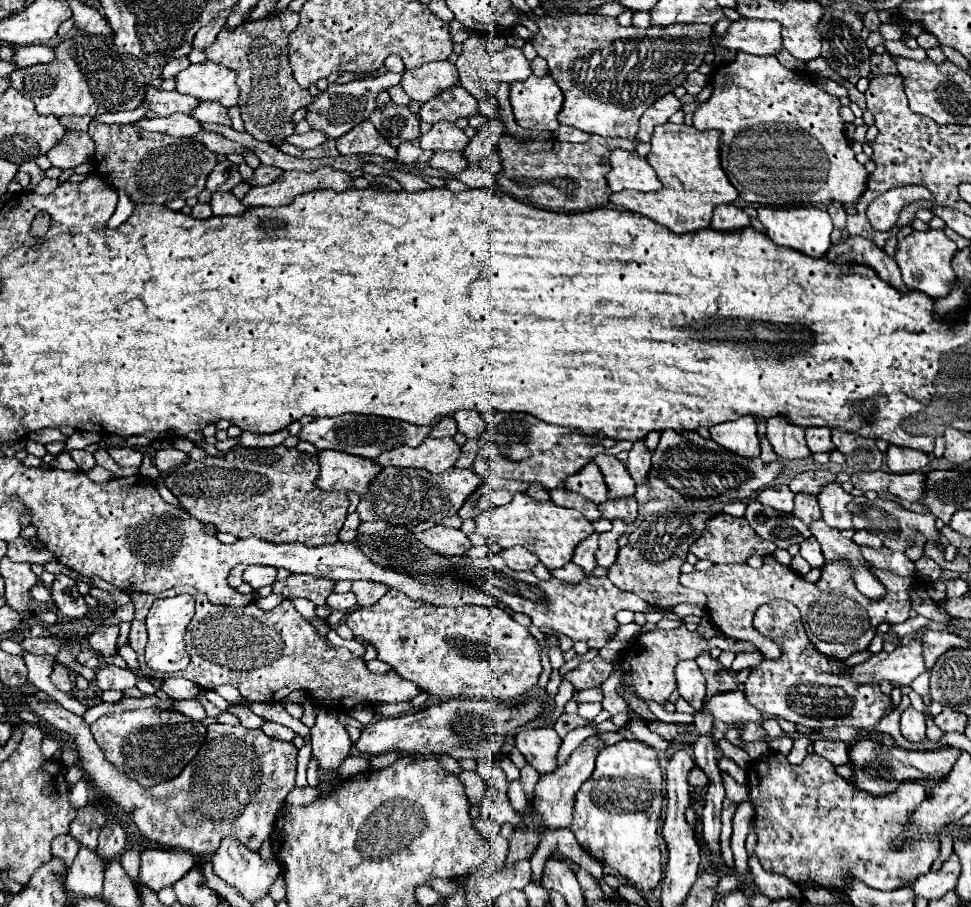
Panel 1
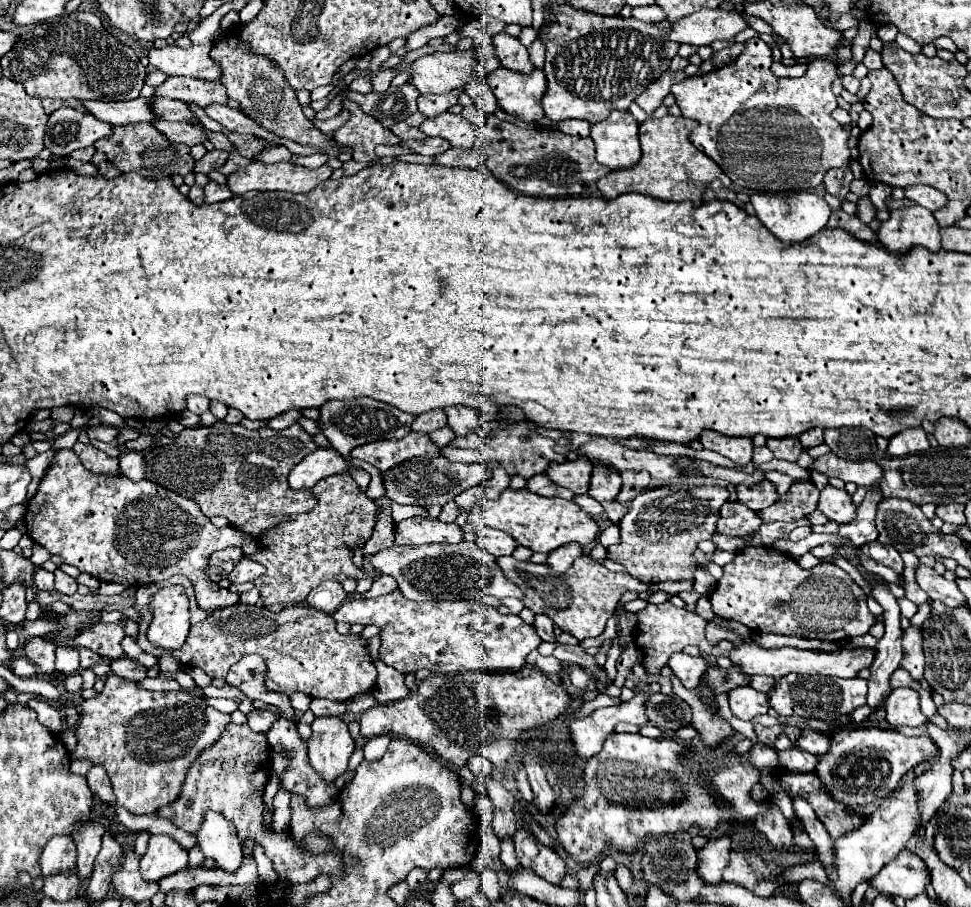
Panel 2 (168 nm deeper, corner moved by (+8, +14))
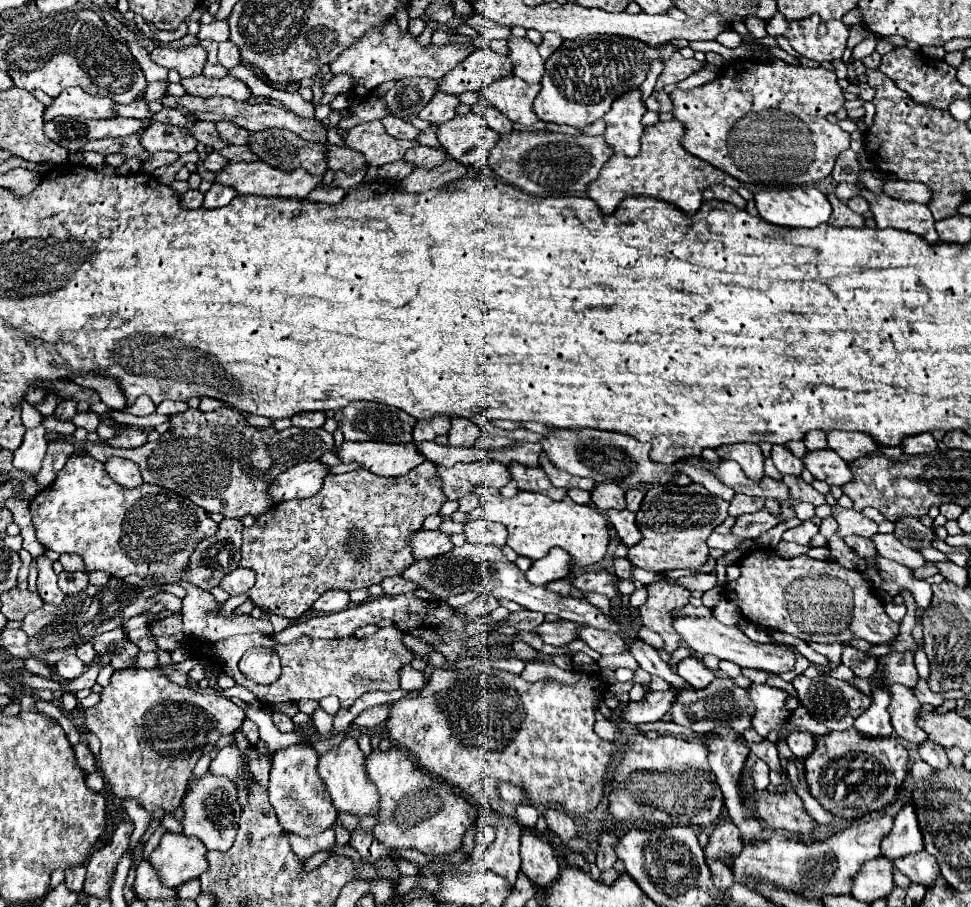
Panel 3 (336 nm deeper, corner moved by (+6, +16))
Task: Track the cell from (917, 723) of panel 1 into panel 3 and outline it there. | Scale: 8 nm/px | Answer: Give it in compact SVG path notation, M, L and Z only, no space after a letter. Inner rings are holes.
M893 684L889 694L891 694L889 716L891 716L891 724L893 724L893 730L897 732L897 736L907 742L913 742L913 744L921 744L923 740L927 740L925 732L921 728L917 728L917 716L919 716L921 704L915 698L915 694L911 692L911 688Z

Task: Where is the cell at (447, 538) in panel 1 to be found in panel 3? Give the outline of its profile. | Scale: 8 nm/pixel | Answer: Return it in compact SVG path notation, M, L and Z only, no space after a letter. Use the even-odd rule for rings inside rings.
M419 530L411 538L411 548L415 560L431 560L447 554L453 548L453 542L447 534L441 534L439 530Z

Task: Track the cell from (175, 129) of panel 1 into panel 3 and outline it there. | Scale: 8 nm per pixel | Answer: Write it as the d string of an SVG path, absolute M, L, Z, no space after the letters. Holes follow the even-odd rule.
M67 88L45 108L43 120L49 122L57 116L83 116L83 118L111 118L113 100L89 96L81 88Z

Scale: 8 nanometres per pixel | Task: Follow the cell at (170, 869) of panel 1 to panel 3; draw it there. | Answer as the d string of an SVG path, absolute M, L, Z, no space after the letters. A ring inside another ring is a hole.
M165 832L161 844L149 854L149 862L167 888L177 888L189 880L197 880L209 868L205 854L207 850L201 840Z

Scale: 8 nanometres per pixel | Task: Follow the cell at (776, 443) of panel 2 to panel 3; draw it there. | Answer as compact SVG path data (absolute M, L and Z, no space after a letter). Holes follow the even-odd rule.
M773 446L773 452L771 452L771 458L777 466L777 470L781 474L789 474L789 476L801 476L803 472L803 462L799 458L795 458L787 448L783 446Z

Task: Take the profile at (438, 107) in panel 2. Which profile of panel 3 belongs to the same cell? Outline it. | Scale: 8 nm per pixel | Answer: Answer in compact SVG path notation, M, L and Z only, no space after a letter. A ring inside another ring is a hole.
M437 92L437 94L433 96L433 100L421 110L419 118L421 118L421 120L427 120L427 122L431 122L431 124L435 124L435 126L439 126L439 124L443 124L445 120L451 120L451 118L455 116L455 108L457 108L457 106L459 106L457 96L449 96L449 94L445 94L445 92Z

